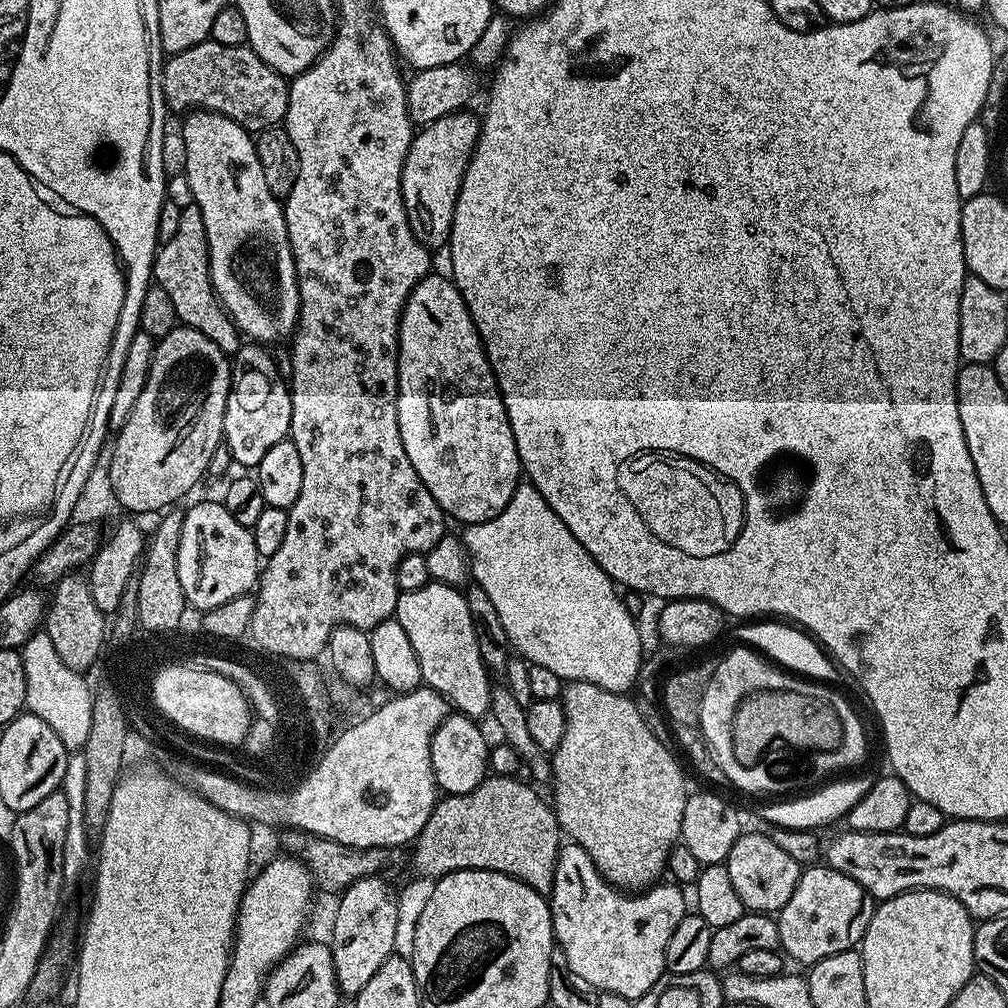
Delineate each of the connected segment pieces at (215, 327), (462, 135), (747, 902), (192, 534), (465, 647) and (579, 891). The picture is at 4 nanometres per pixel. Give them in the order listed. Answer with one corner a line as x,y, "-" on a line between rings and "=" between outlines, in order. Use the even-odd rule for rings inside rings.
188,202
181,207
178,231
171,236
170,242
157,247
152,278
155,284
162,286
162,290
166,290
166,295
174,305
177,321
183,327
198,330
198,334
206,334
206,338
210,338
214,346
229,354
240,349
242,333
229,318
227,310
220,305
212,285
206,222
202,222
202,210
198,210
196,204
=
459,110
450,112
445,117
438,118
429,124
423,125
413,135
410,142
410,150
404,159
402,166
402,202
406,206
406,218
410,222
410,230
414,238
424,248
429,250
443,249
448,243
448,236
452,233
452,223
454,222
454,206
456,205
456,195
460,193
462,178
468,169
470,158
476,149
476,143
480,137
481,117
476,116
469,110
=
745,831
734,842
726,861
730,870
730,878
734,882
734,890
738,890
738,898
742,898
745,909
749,912
778,914
786,902
790,902
790,894
800,881
802,865
794,862
786,850
780,849
773,842
771,835
760,832
=
204,500
184,512
182,542
178,542
178,582
182,582
184,599
199,610
217,608
239,596
247,596
257,587
262,571
262,557
254,546
252,530
234,519
223,503
=
430,582
422,586
422,590
401,592
394,619
406,630
410,646
414,646
414,654
418,654
421,681
442,694
459,715
487,717
494,684
484,665
474,618
470,618
464,592
459,587
439,582
=
565,843
560,849
554,868
550,907
552,935
570,970
586,978
590,986
600,989
601,992
622,994
622,998
633,1002
642,994
646,994
646,990
650,990
650,986
654,986
654,982
658,982
660,977
665,975
666,942
670,942
670,934
678,930
678,922
682,922
690,908
689,901
688,904
684,901
685,889
680,884
664,883
657,882
639,894
629,894
619,888
613,888
582,846

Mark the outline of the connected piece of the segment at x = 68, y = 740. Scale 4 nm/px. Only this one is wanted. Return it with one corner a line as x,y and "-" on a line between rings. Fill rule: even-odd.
41,630
33,634
19,649
22,666
26,674
26,708
33,712
70,750
83,749
86,738
90,738
90,718
92,717
93,689
88,689
85,673
75,672
54,650
47,632

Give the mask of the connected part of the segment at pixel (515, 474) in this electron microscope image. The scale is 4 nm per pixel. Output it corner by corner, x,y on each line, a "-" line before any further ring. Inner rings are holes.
429,274
416,283
402,310
400,333
398,334
398,402
396,403
398,430
402,438
402,446
406,446
406,458
410,458
410,466
414,466
414,470
418,470
418,478
422,478
426,490
430,490
430,494
434,494
434,502
438,502
441,510
451,519
453,516
454,519
461,520
461,525
481,524
502,514
502,510
506,510
514,490
522,482
522,469
514,442
514,434
510,430
510,418
506,414
506,406
500,397
500,388
496,384
492,367
484,353
484,343
481,342
478,330
474,326
470,310
451,279
447,275
436,275

